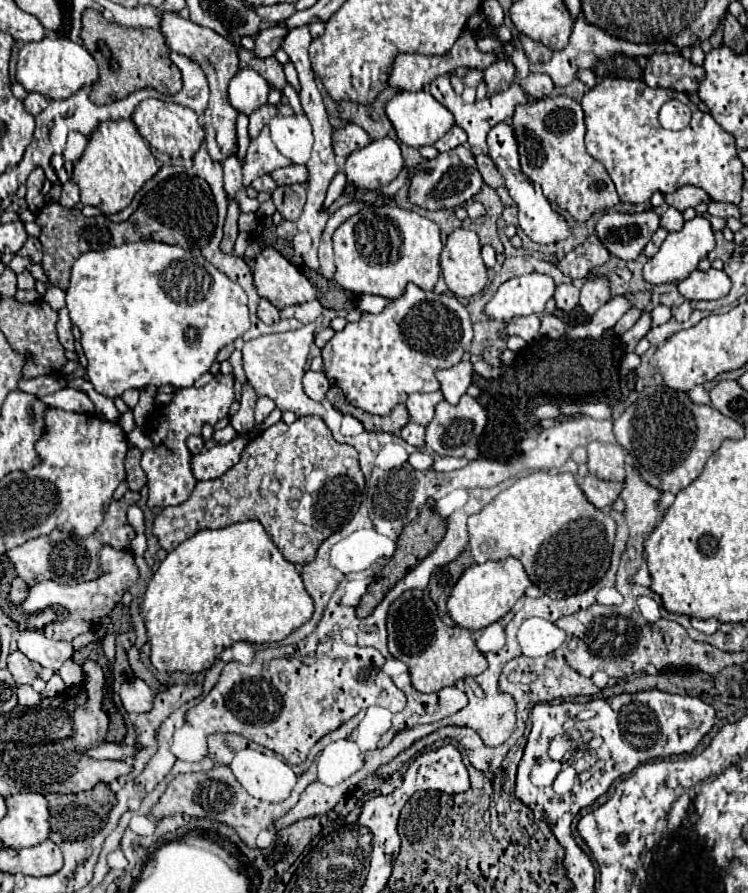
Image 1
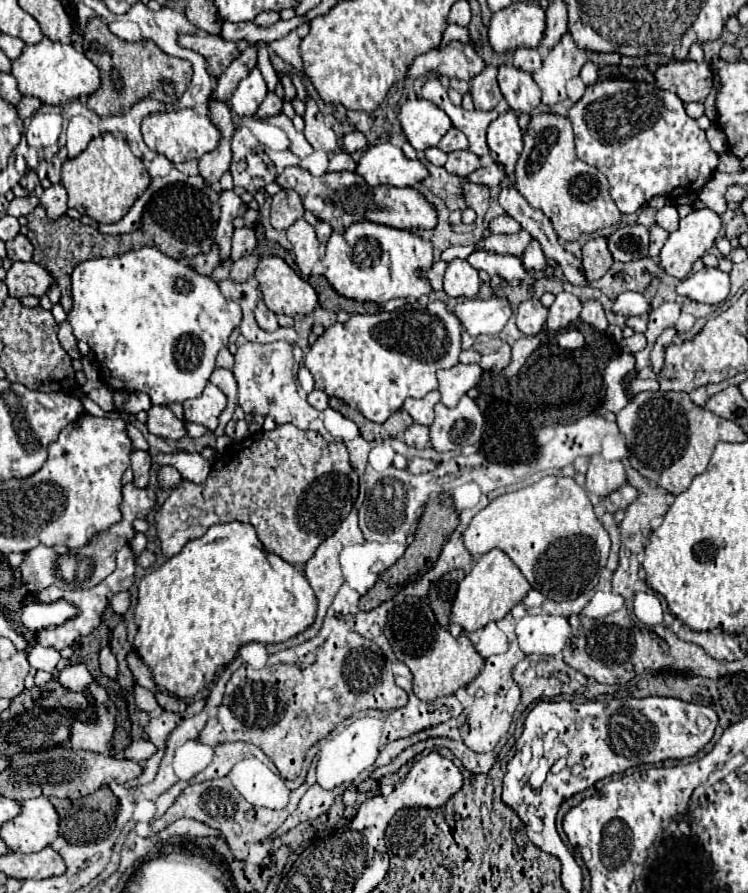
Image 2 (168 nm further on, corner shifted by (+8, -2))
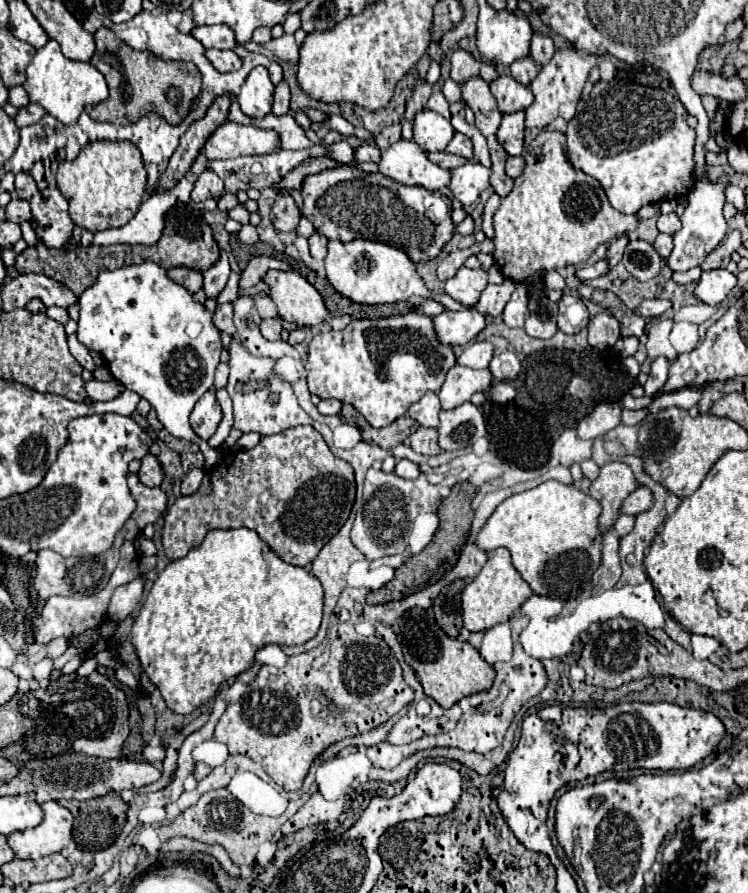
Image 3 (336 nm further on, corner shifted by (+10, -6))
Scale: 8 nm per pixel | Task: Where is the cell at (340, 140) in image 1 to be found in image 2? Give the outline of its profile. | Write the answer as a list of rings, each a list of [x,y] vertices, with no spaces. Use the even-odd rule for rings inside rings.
[[[352,131],[352,133],[346,133],[342,139],[340,139],[340,147],[344,153],[352,155],[352,157],[358,157],[362,155],[362,151],[366,149],[366,137],[360,133],[360,131]]]

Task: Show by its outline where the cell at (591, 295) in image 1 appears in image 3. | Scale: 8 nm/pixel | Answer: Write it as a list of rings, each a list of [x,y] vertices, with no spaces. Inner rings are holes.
[[[600,313],[588,323],[588,343],[596,349],[610,349],[620,337],[620,323],[612,313]]]

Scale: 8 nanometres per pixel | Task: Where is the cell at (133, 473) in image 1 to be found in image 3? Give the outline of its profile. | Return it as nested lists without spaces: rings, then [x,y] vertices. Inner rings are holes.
[[[148,453],[146,457],[142,457],[142,467],[140,467],[138,477],[140,477],[140,481],[142,481],[144,485],[148,485],[148,487],[156,487],[156,485],[162,483],[162,479],[164,479],[164,469],[162,469],[160,461],[158,461],[152,453]]]

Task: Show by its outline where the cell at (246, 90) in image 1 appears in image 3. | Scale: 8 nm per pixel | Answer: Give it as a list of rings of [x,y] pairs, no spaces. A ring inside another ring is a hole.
[[[254,67],[248,73],[248,77],[242,85],[242,91],[238,95],[240,109],[252,119],[262,119],[272,109],[272,99],[274,99],[272,93],[274,93],[274,85],[270,81],[268,69],[266,67]]]

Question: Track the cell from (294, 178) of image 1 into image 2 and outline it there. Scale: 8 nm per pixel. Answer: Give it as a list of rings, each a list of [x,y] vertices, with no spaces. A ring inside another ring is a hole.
[[[286,167],[276,183],[282,189],[294,189],[308,211],[312,211],[320,221],[332,225],[334,231],[344,231],[354,221],[374,221],[398,229],[418,229],[418,227],[434,227],[436,225],[436,211],[434,207],[414,189],[404,187],[366,187],[366,181],[352,171],[342,173],[324,173],[322,177],[312,177],[302,167]]]

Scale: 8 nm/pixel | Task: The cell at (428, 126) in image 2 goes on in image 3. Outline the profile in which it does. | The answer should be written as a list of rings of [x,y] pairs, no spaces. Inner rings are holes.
[[[424,109],[414,117],[414,141],[424,151],[444,151],[454,133],[452,123],[440,113]]]

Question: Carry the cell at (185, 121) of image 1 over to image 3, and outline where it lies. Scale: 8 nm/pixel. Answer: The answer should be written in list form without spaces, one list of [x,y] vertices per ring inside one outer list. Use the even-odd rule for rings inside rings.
[[[222,123],[204,147],[206,159],[230,159],[238,155],[268,155],[280,149],[280,133],[254,125]]]

